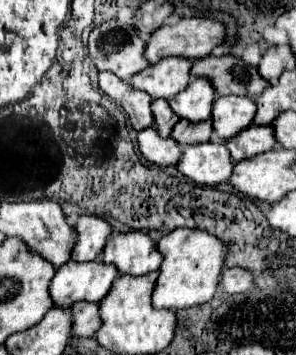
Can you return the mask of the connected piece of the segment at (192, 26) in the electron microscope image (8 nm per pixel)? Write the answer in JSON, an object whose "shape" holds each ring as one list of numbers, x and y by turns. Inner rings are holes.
{"shape":[[206,17,180,19,174,25,158,27,146,41,144,59,154,65,164,57,176,55,186,59,202,59,224,41,224,29,218,21]]}

